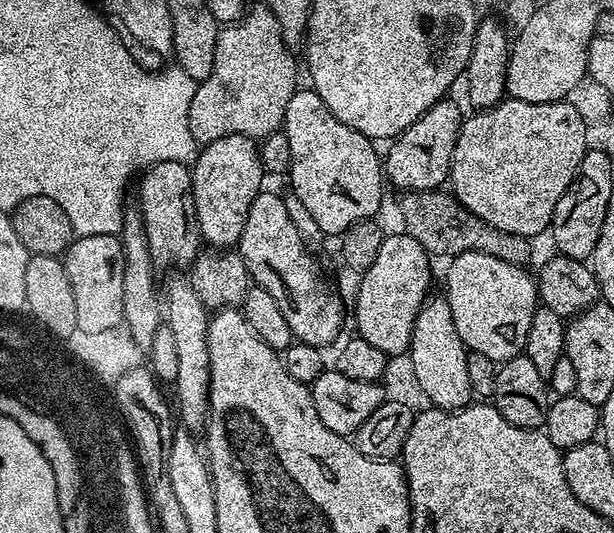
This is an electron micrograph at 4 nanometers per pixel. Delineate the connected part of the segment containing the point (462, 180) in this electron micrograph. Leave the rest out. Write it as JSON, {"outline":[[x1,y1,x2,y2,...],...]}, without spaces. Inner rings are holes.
{"outline":[[505,97,496,106,472,114,476,115,469,119,467,116,461,122,450,172,450,187,452,183,451,190,460,200,460,206,482,217,482,221,498,229,506,229,506,233,529,237,540,235,543,231,545,234,552,226,558,197,562,197,562,193,566,193,568,186,575,181,581,170,584,151,589,150,586,125,582,117,578,117,578,109,574,109,571,101,531,103]]}

